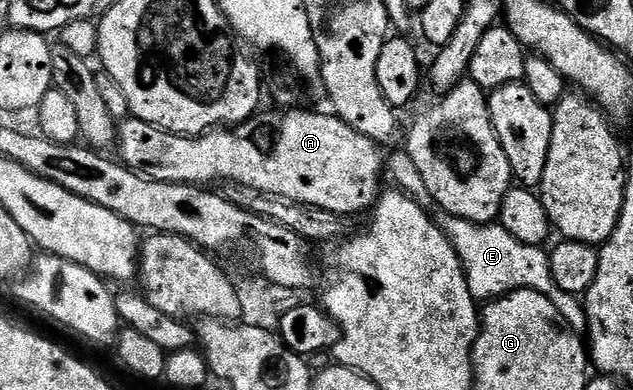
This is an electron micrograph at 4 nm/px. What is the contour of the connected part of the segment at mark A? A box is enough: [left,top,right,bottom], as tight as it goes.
[116,109,384,216]

